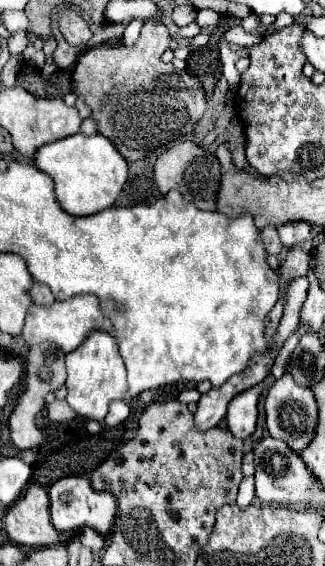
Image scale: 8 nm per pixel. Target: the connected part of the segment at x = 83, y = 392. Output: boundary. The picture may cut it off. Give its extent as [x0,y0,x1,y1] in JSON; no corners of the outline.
[66,331,128,421]

